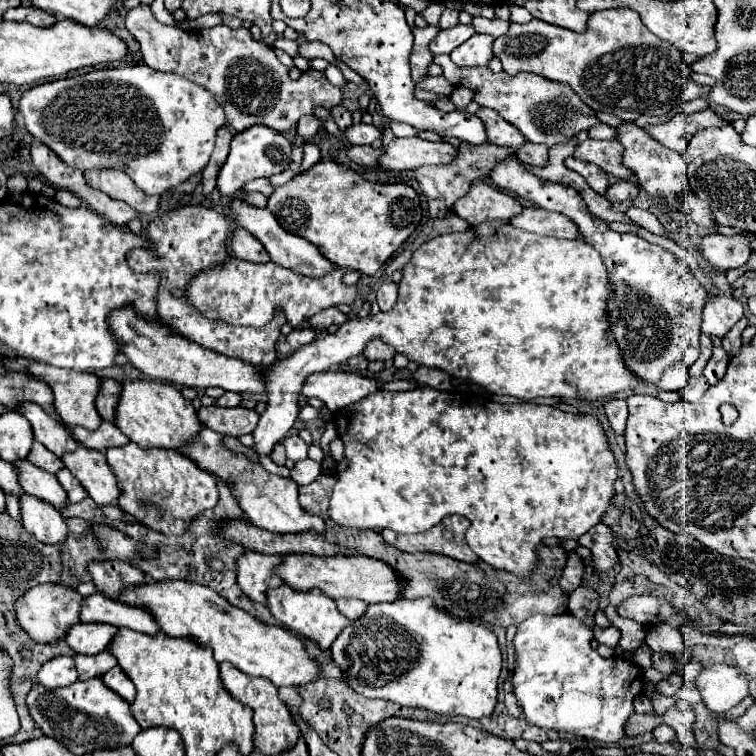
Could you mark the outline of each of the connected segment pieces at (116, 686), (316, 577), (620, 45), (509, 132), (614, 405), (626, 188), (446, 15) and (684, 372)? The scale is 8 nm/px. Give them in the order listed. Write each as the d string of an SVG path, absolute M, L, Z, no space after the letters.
M112 667L112 669L102 677L102 681L104 681L112 691L116 691L124 701L128 701L128 703L134 701L136 689L134 689L134 685L130 683L128 675L126 675L120 667Z
M284 555L284 563L276 569L276 573L290 583L298 591L320 589L324 595L338 599L338 597L356 597L366 603L382 603L382 601L396 601L400 599L402 579L388 567L386 563L356 555L356 557L314 557L314 555Z
M606 9L600 13L592 13L588 19L588 29L584 33L574 33L538 19L530 23L518 25L512 23L510 31L494 41L494 55L502 61L504 71L508 75L516 75L520 71L530 71L542 75L550 81L568 83L576 95L594 111L606 111L622 121L636 121L640 115L666 115L674 107L704 97L712 87L698 85L692 79L692 67L684 63L682 51L664 43L660 37L652 35L648 27L644 27L640 15L632 9Z
M494 125L486 129L486 135L488 135L488 141L490 143L504 145L504 147L512 147L514 151L526 141L524 137L518 137L518 131L516 129L498 129Z
M610 399L604 403L604 411L610 419L610 425L616 435L624 435L626 429L626 417L628 417L628 407L624 399Z
M618 181L618 183L608 187L606 199L608 201L626 201L626 199L634 201L638 197L638 191L640 189L638 189L636 183L632 183L632 181Z
M444 9L444 13L440 15L438 27L440 27L440 29L450 29L450 27L454 27L456 23L458 23L458 11L454 11L454 9Z
M674 363L674 367L668 367L662 375L662 379L656 383L656 389L664 391L680 391L688 383L690 367L686 363Z

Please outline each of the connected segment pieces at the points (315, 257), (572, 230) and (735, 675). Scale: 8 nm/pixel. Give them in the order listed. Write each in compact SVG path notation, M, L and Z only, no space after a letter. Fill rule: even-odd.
M234 201L232 203L232 213L234 213L236 223L240 227L244 227L246 231L250 231L266 247L266 251L270 253L274 263L278 263L278 265L282 265L282 267L298 273L298 275L306 275L306 277L324 277L334 269L334 265L328 263L328 259L324 259L324 255L320 255L320 251L312 243L308 243L306 239L300 239L298 235L292 235L292 233L284 231L268 209L254 207L246 201Z
M526 207L510 223L522 231L536 233L536 235L550 235L558 239L578 239L578 229L568 217L540 207Z
M716 665L716 667L704 669L696 677L694 683L696 683L706 707L714 713L728 711L730 699L732 699L732 707L734 707L748 695L746 677L736 667L730 667L730 665Z

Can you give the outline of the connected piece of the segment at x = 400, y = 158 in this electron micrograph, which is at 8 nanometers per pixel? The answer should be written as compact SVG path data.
M408 137L390 141L378 163L388 171L404 171L422 165L448 165L456 159L456 155L458 149L446 141L432 143L420 137Z

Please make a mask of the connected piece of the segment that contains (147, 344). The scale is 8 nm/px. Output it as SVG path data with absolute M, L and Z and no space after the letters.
M130 307L112 311L110 315L110 329L116 333L120 341L124 341L124 355L132 361L136 369L140 369L150 379L160 379L176 385L186 387L224 387L226 391L236 393L262 393L264 391L264 377L260 365L250 365L240 359L226 357L222 353L210 351L194 341L182 339L178 335L172 335L164 331L164 327L146 321L136 319L134 311Z

